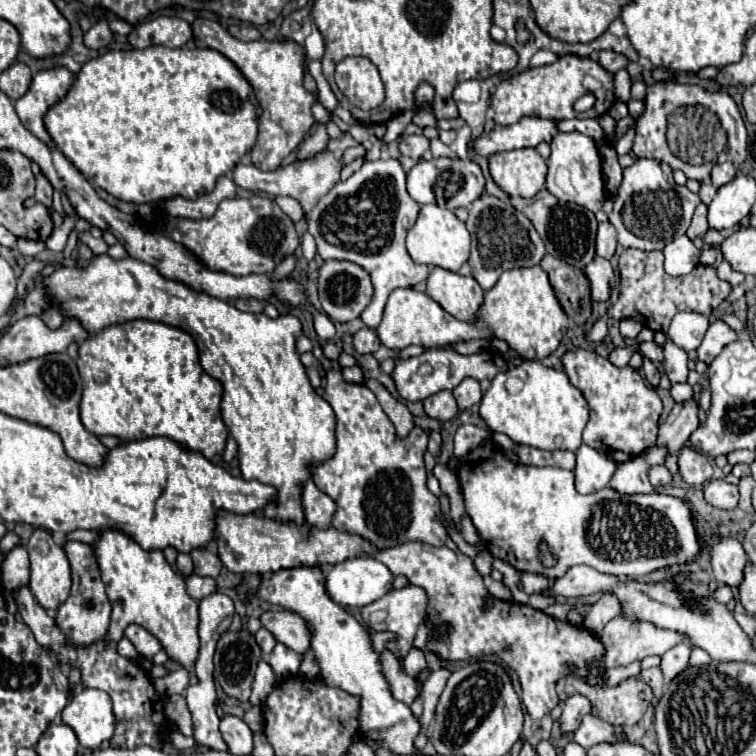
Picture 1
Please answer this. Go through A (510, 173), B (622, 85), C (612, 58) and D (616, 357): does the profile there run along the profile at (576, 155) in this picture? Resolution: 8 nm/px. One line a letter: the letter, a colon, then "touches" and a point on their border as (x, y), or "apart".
A: touches (546, 172)
B: apart
C: apart
D: apart

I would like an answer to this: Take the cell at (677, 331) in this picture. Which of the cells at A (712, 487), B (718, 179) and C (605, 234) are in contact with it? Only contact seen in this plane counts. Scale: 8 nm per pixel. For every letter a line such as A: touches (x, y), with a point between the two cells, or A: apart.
A: apart
B: apart
C: apart

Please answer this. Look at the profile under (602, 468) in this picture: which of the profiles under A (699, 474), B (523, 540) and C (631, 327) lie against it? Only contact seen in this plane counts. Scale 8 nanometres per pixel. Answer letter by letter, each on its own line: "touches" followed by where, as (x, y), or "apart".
A: apart
B: touches (586, 493)
C: apart

